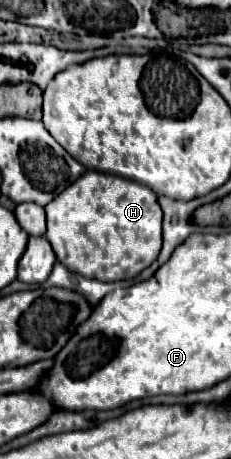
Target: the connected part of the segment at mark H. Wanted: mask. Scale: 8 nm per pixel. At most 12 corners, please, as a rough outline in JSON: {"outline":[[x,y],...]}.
{"outline":[[87,171],[47,211],[69,271],[135,277],[161,251],[157,195]]}

